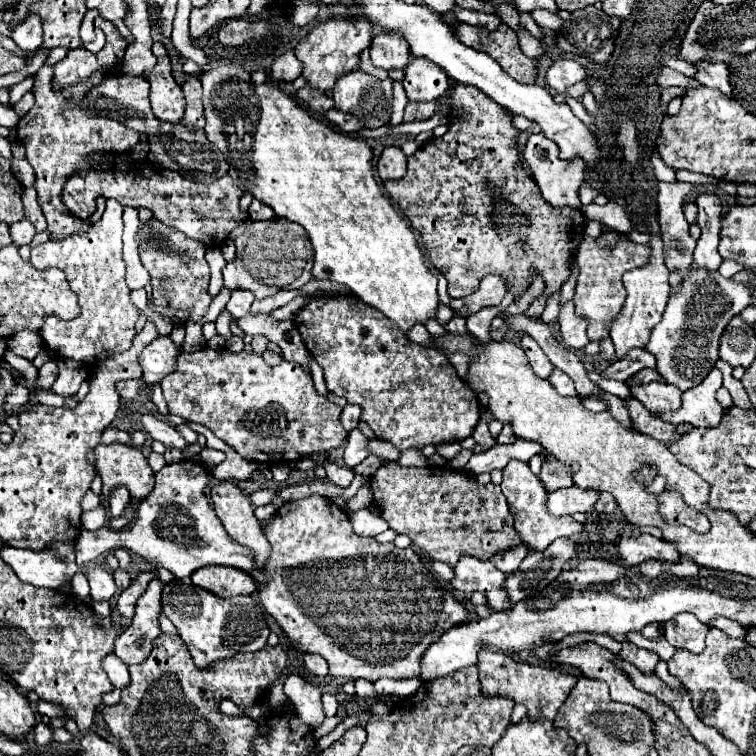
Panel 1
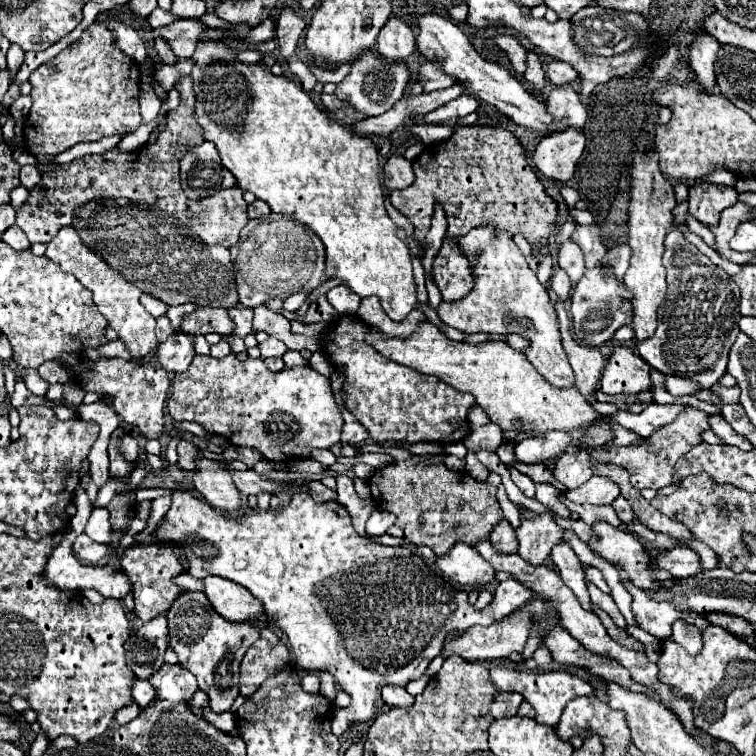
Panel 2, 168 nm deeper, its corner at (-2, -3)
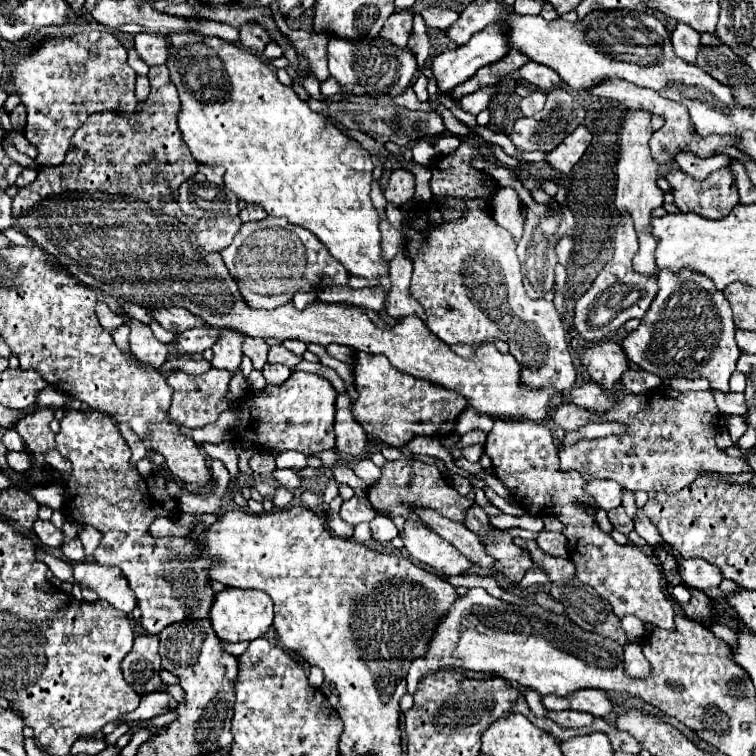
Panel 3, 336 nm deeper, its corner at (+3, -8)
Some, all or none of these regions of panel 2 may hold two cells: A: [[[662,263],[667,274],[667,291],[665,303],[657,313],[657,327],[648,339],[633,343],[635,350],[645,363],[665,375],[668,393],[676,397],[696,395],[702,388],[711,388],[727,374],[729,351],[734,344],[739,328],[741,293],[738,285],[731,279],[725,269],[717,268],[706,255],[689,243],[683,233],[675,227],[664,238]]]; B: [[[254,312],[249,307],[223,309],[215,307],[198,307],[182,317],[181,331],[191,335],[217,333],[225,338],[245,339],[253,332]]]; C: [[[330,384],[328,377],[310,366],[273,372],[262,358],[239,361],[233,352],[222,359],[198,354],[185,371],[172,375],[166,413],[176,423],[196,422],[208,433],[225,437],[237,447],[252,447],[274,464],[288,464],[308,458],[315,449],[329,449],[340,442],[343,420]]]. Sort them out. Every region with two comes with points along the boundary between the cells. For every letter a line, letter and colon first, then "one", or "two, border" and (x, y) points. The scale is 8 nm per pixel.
A: two, border (665, 376), (671, 374), (691, 378), (703, 387)
B: two, border (228, 310), (227, 314), (233, 323), (228, 337)
C: one

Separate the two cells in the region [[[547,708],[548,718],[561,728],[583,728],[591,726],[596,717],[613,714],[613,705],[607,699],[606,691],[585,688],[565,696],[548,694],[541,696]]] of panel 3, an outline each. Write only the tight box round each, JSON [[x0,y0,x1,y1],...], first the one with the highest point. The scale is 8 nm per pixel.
[[541,688,613,717],[548,710,596,728]]

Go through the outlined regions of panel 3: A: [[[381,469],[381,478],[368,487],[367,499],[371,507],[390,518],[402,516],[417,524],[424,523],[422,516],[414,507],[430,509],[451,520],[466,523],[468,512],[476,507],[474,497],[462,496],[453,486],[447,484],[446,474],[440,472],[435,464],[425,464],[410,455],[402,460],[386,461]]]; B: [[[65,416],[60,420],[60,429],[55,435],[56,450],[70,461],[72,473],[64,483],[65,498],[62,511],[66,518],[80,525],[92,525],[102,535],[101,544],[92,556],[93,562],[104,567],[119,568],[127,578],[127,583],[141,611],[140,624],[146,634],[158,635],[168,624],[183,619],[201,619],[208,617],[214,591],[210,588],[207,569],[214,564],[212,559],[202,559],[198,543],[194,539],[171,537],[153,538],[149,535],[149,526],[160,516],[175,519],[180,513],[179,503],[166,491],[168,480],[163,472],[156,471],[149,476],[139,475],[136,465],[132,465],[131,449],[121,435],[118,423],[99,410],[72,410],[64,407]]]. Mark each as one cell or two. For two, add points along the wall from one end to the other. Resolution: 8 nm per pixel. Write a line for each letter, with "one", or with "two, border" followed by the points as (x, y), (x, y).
A: one
B: one

